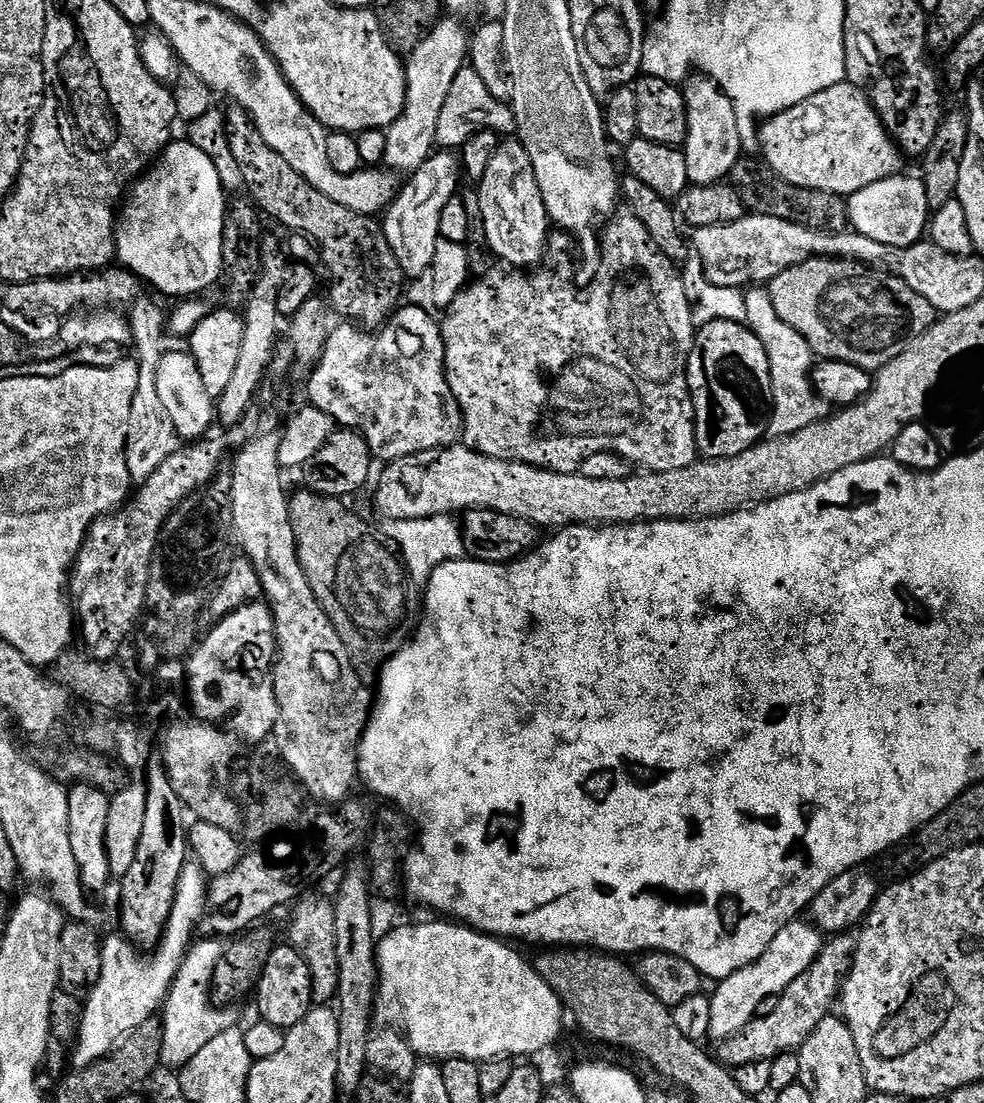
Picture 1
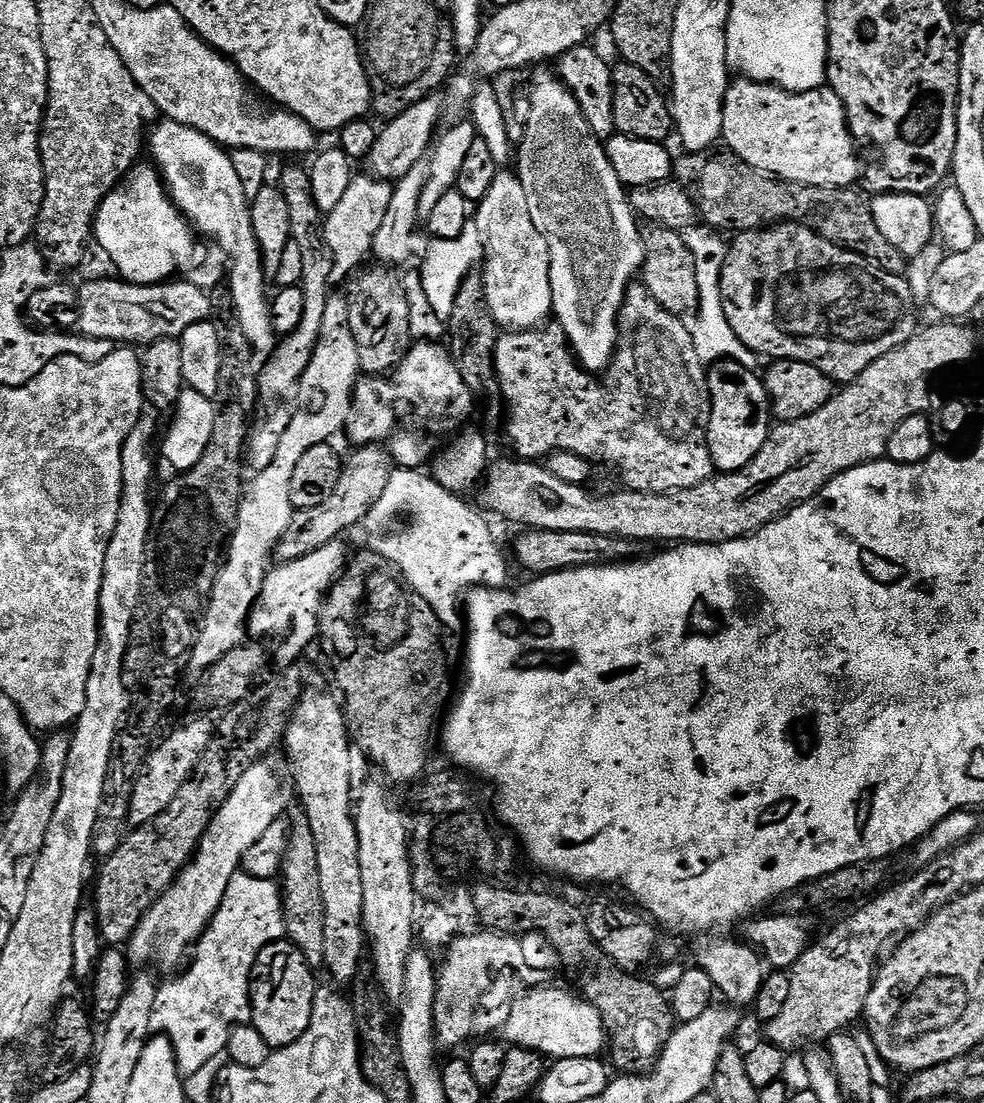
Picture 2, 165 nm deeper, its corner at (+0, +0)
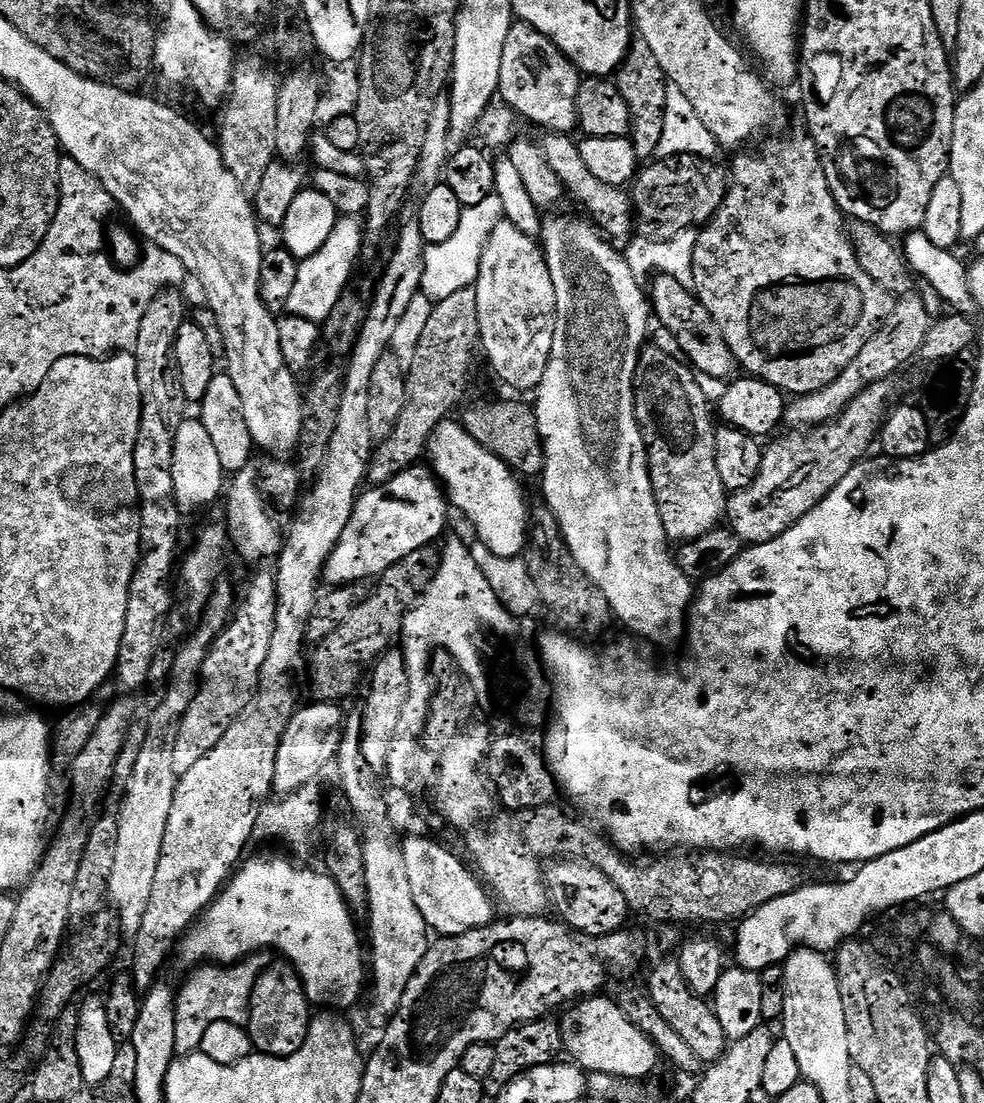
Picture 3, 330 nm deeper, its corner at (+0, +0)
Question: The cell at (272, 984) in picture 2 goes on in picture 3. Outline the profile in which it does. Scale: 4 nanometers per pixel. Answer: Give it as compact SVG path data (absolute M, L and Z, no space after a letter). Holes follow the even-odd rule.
M277 959L277 964L269 963L252 991L252 1003L246 1009L246 1027L252 1047L266 1056L289 1056L306 1042L308 1028L312 1025L313 1005L304 993L304 984L293 964Z

